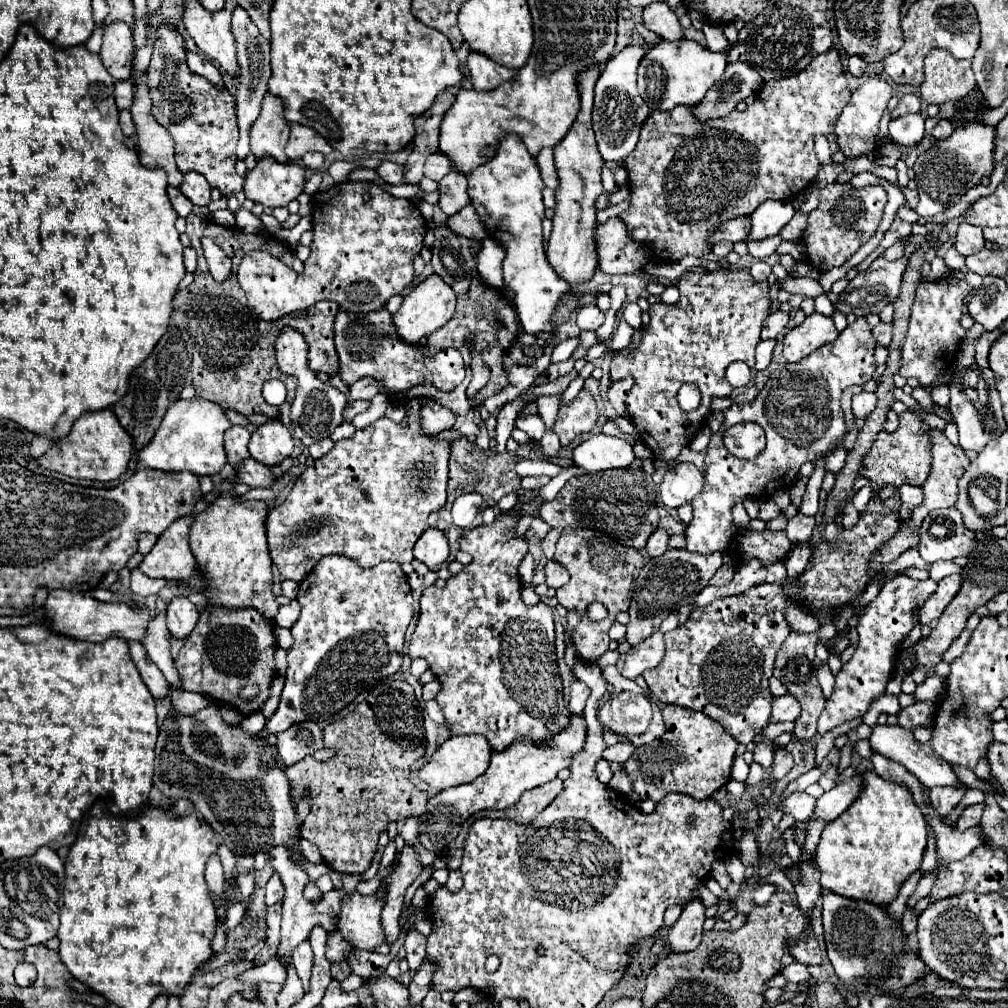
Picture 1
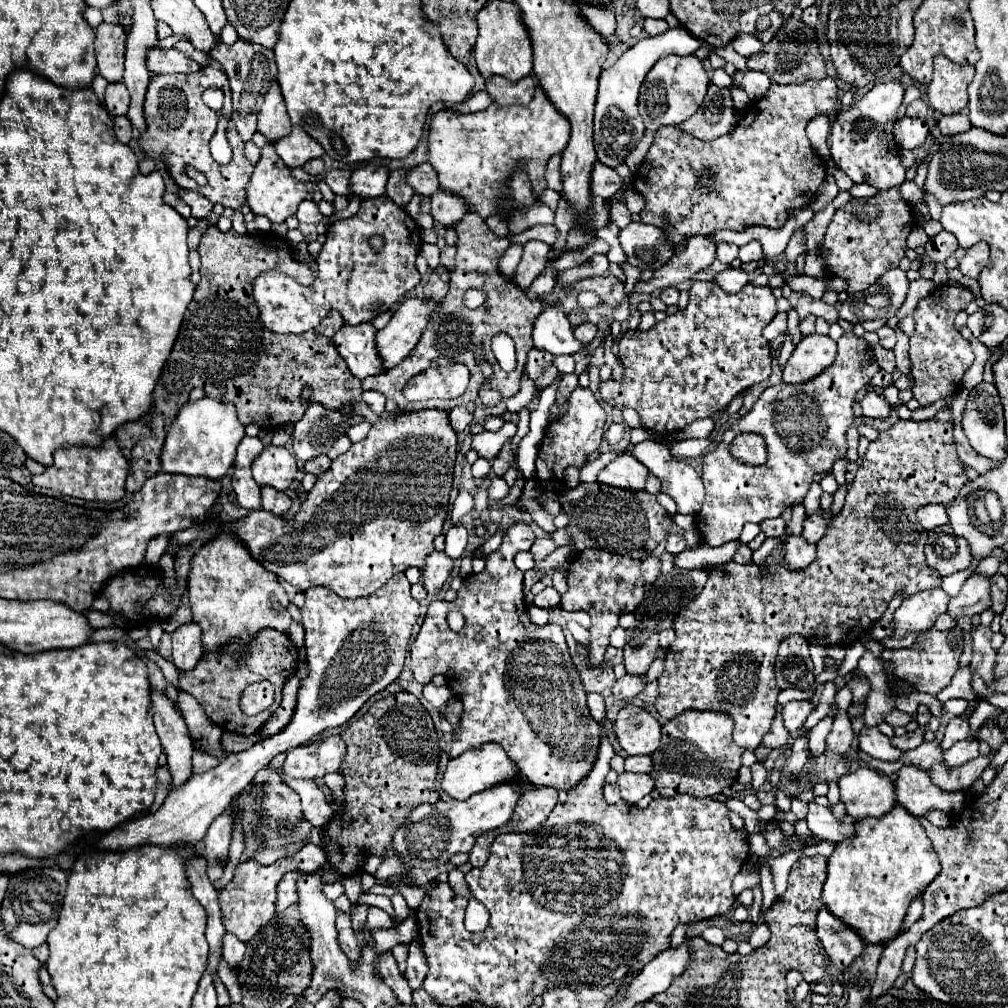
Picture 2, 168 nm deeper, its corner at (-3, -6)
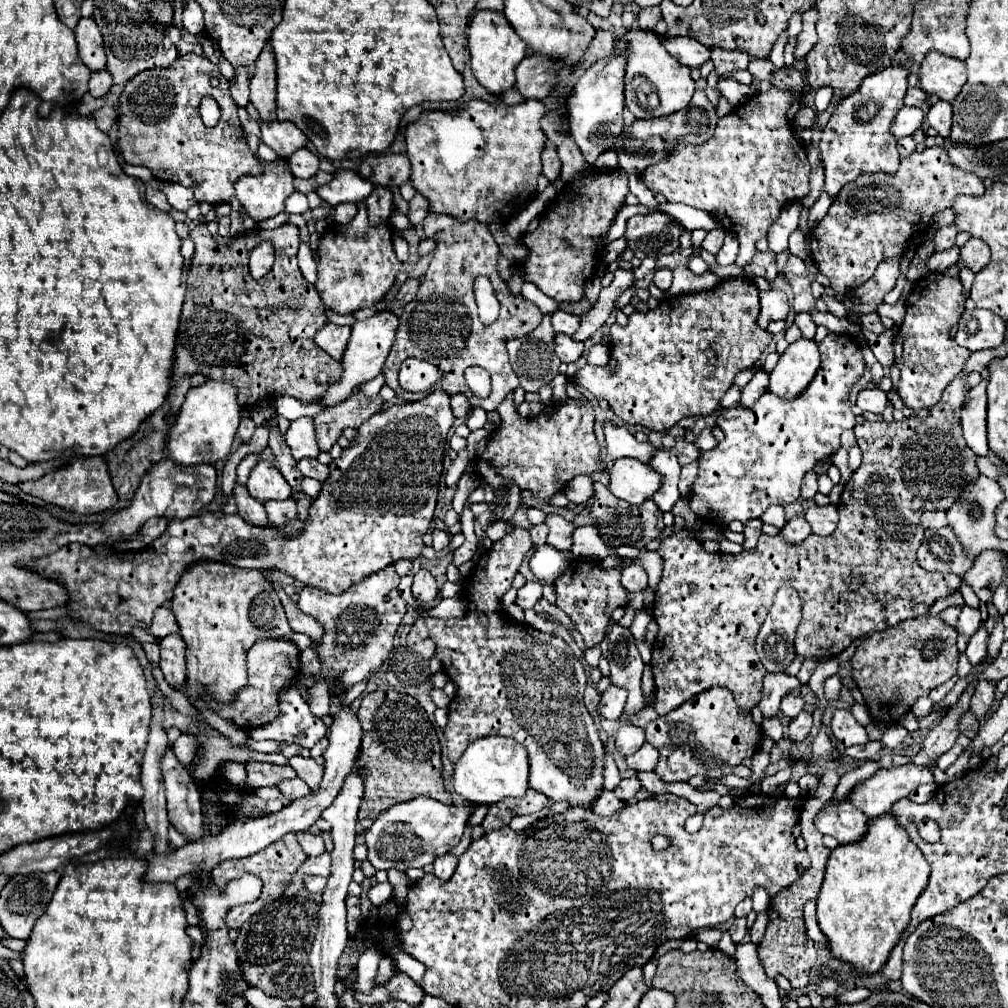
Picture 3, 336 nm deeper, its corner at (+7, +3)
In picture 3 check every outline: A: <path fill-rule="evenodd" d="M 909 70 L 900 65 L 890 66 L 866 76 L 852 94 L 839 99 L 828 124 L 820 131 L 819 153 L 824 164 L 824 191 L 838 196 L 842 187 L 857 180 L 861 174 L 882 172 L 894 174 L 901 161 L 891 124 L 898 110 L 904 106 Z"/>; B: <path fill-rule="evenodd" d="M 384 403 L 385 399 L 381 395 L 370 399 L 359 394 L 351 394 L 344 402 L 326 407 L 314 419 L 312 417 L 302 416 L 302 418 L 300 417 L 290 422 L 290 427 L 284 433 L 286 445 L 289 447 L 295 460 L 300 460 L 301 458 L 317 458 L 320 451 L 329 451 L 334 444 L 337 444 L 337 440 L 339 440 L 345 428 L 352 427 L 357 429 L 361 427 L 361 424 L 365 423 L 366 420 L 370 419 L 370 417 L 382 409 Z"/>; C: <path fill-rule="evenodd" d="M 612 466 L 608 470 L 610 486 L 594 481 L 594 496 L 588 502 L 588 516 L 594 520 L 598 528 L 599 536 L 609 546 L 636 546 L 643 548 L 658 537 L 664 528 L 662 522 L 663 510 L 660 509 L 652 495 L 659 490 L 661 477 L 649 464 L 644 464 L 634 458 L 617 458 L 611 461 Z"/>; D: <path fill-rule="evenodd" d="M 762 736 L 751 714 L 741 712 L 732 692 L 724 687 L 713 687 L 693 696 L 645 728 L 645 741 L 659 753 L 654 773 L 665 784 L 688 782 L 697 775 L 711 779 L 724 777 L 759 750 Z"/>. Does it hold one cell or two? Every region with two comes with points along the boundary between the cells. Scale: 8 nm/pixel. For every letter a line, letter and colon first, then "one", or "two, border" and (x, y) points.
A: one
B: two, border (314, 419), (312, 423), (315, 441), (320, 450)
C: two, border (608, 487), (618, 498), (630, 503), (637, 504), (644, 499), (650, 499)
D: one

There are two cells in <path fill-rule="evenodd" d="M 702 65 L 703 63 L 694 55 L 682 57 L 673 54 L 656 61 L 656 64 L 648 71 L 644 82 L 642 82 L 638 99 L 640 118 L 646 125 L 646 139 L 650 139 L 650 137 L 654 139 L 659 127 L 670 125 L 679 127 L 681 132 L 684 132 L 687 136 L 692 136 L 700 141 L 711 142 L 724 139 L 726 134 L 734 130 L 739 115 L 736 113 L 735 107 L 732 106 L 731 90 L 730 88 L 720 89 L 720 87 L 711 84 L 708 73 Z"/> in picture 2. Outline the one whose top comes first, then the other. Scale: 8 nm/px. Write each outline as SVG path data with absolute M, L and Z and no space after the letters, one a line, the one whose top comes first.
M673 54L656 61L648 71L638 99L640 118L646 125L646 139L650 137L654 139L659 127L680 125L696 114L711 84L708 73L702 65L703 63L694 55L682 57Z
M710 84L696 114L677 127L687 136L700 141L713 142L724 139L726 134L734 130L739 119L735 107L732 106L733 100L730 93L730 88L720 89Z

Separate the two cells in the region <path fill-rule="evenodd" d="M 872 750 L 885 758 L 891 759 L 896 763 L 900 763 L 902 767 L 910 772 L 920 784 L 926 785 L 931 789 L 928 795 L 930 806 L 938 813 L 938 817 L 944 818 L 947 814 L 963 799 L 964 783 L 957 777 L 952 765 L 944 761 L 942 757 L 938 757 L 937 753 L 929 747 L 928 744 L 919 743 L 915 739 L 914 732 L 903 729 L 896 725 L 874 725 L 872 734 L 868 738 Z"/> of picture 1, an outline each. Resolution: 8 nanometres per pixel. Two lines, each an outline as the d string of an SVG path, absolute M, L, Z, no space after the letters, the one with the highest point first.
M898 724L874 725L872 727L872 734L868 740L869 743L871 743L870 746L872 750L880 753L880 755L884 755L885 758L900 763L910 774L917 777L917 780L920 780L920 784L924 784L928 788L938 786L964 787L964 783L957 777L951 764L944 761L942 757L938 757L937 753L935 753L928 744L919 743L919 741L915 739L914 732L903 729Z
M938 786L930 788L928 800L930 806L938 813L938 817L944 818L963 799L964 789L958 786Z

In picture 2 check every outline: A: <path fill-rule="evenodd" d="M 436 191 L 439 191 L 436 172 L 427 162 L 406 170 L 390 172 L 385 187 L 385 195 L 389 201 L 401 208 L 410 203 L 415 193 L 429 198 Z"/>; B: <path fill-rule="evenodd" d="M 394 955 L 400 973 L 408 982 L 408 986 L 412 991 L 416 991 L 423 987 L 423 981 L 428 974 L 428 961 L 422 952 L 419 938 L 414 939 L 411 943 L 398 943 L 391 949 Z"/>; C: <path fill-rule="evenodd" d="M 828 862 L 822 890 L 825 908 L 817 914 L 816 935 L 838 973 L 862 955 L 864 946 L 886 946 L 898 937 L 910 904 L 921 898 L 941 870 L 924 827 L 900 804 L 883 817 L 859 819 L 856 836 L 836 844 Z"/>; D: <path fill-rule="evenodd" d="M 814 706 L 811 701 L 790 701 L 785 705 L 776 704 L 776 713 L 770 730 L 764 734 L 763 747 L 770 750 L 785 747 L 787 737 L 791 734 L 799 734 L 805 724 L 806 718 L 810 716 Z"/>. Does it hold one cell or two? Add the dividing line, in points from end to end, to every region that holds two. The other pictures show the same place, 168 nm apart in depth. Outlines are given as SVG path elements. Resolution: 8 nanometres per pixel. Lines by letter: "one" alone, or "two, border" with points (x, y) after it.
A: two, border (405, 170), (404, 181), (414, 193)
B: two, border (408, 945), (407, 963), (403, 975)
C: two, border (825, 909), (850, 928), (865, 945)
D: two, border (783, 705), (781, 711), (782, 722), (789, 734)

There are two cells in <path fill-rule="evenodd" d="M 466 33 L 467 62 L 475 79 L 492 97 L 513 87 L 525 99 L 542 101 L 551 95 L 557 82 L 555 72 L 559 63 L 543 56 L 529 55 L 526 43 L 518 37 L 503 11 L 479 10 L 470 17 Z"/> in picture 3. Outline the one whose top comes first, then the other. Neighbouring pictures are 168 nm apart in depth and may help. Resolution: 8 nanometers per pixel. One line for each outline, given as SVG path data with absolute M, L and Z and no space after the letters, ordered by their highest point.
M479 10L470 17L466 33L467 62L479 84L492 97L498 97L505 90L513 88L516 83L515 68L528 55L528 51L526 43L518 37L503 11Z
M526 55L515 68L514 89L525 99L542 101L551 95L557 82L555 72L559 63L543 56Z

